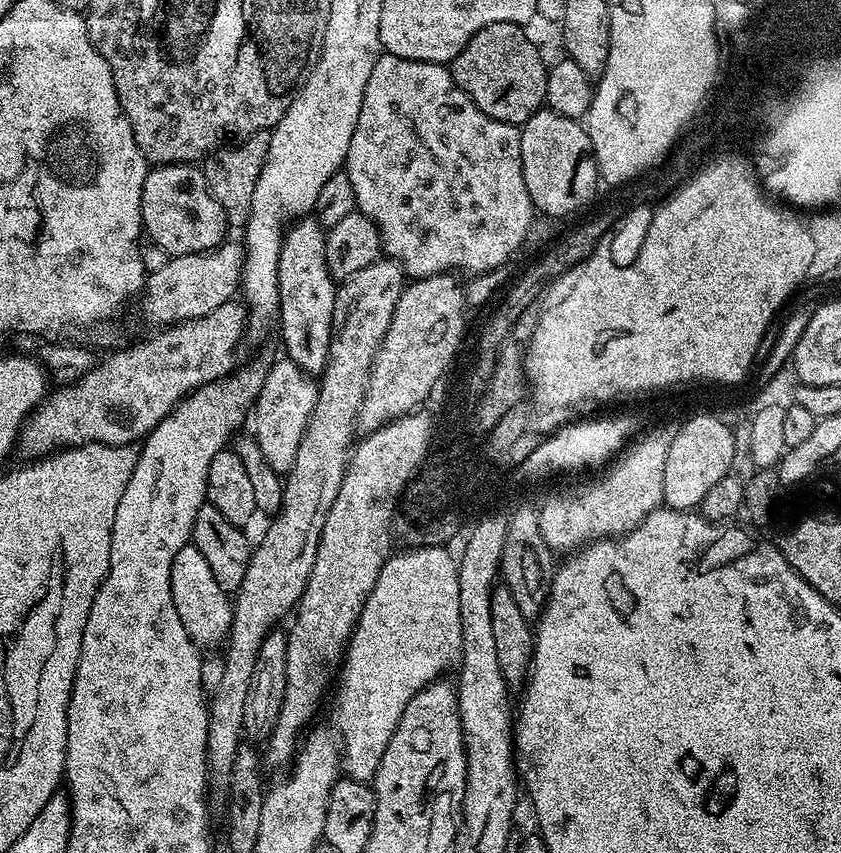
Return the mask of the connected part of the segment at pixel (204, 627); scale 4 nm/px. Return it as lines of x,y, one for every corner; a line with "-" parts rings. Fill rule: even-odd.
191,542
185,544
182,550
178,550
178,554
174,554
170,566
170,590
174,598
174,610
178,610
178,618
182,618
182,626
186,626
186,634
190,634
193,642
204,650
214,647
215,644
223,645
232,628
233,601
229,593
224,592
218,582
214,582
214,573
210,571
206,558
202,558
202,550
198,550

